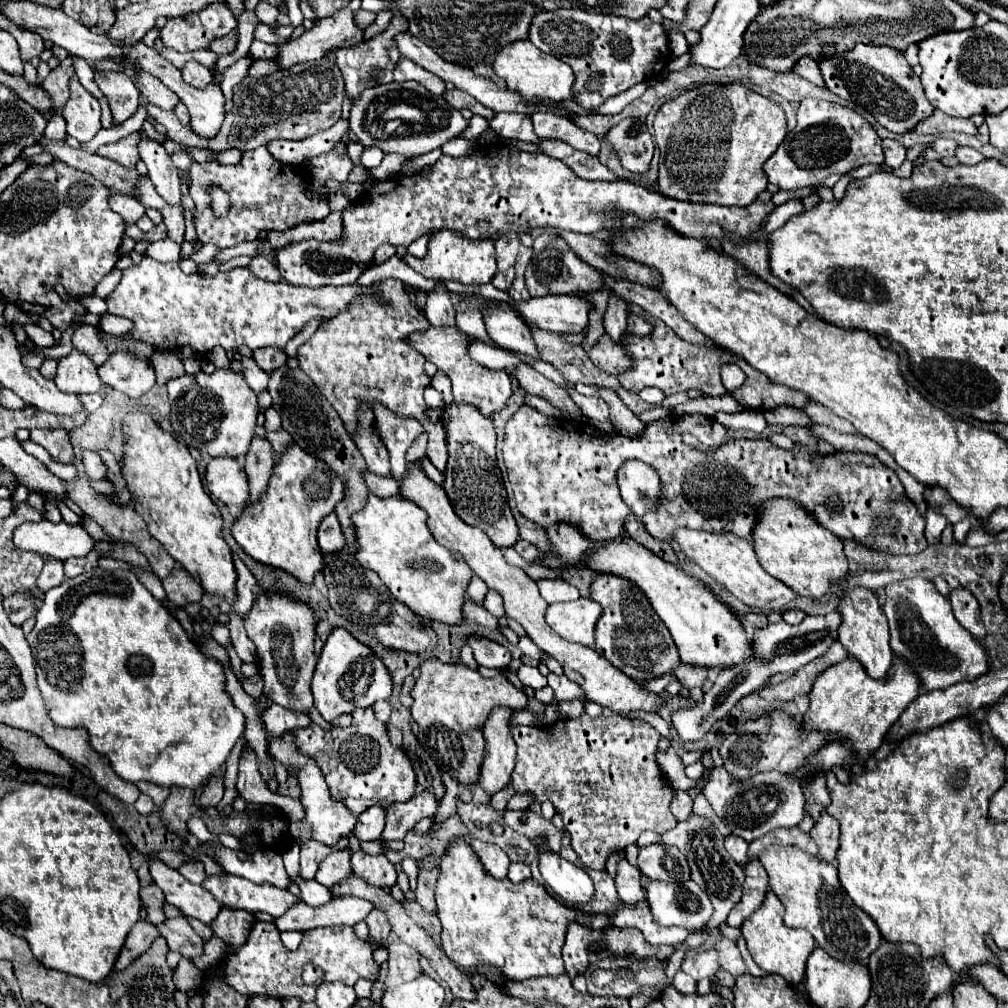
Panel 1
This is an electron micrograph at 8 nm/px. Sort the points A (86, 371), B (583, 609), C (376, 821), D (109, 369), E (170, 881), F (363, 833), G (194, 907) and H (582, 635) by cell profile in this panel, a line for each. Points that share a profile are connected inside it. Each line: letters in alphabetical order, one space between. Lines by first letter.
A
B H
C F
D
E G

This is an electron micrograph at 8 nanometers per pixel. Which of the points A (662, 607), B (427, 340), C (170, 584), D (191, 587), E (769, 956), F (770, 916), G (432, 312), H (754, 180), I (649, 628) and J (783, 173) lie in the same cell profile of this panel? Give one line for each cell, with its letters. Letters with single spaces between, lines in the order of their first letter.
A
B
C D
E F
G
H
I
J

